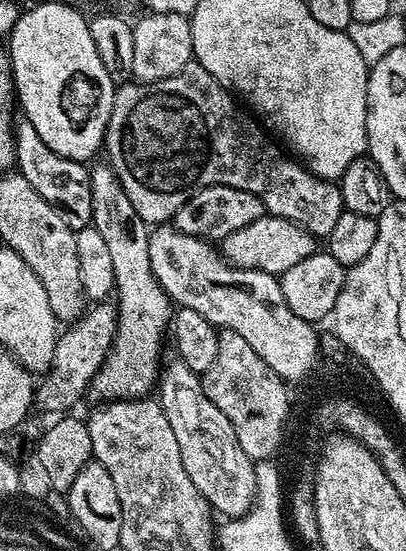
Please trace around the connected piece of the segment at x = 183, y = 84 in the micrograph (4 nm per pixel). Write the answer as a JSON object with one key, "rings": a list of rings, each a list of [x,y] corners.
{"rings":[[[196,62],[186,64],[180,74],[172,74],[172,78],[160,82],[117,85],[106,127],[104,156],[106,152],[105,159],[116,178],[120,178],[120,186],[124,186],[128,202],[132,202],[132,210],[136,210],[148,226],[161,226],[173,221],[176,210],[188,202],[193,192],[223,184],[256,194],[271,216],[288,218],[307,228],[316,238],[329,236],[344,210],[341,187],[335,181],[318,179],[293,155],[285,156],[276,145],[266,144],[263,125],[245,107],[238,108],[237,103],[239,101]]]}

